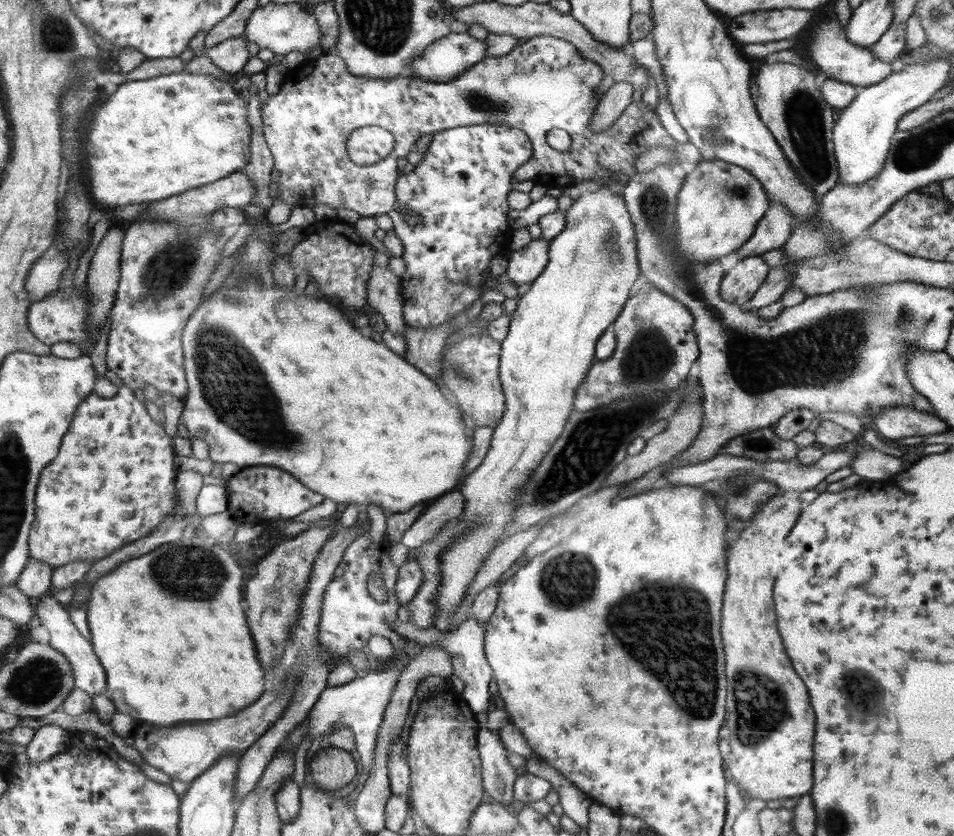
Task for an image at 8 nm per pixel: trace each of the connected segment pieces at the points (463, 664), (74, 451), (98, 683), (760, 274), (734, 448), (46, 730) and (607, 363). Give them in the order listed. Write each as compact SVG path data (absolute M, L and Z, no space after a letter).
M472 613L468 614L465 622L460 623L458 628L450 632L440 631L433 626L428 629L420 629L410 622L404 624L400 620L396 620L396 623L390 624L390 626L394 631L403 634L407 640L415 640L421 645L433 644L433 642L439 644L450 655L454 667L453 674L460 678L466 686L460 696L467 702L472 712L476 715L478 712L492 708L489 688L490 681L493 679L493 670L485 653L485 628L480 626L480 622L472 616Z
M122 385L118 389L118 393L111 398L99 397L96 392L88 394L75 410L74 418L63 436L56 458L40 473L35 496L35 517L28 537L30 559L36 560L36 562L44 562L44 564L52 567L66 566L70 562L90 562L92 564L94 561L108 557L129 542L137 541L139 538L150 534L151 530L156 528L174 510L177 501L175 478L179 470L174 464L175 456L172 438L168 436L163 424L158 424L152 420L139 393L134 392L126 385Z
M43 595L34 611L40 620L40 626L46 628L50 633L50 644L59 650L71 664L74 675L74 686L86 692L91 698L95 695L104 694L106 691L106 673L99 658L93 651L93 646L88 636L82 634L74 627L68 612L63 605L54 597Z
M761 255L748 256L725 273L718 286L721 297L726 302L745 307L765 281L771 266Z
M766 427L731 438L717 454L743 456L758 462L790 462L797 458L799 449L792 439L782 440L770 427Z
M44 725L35 730L26 746L26 756L32 762L44 762L60 754L73 741L72 732L58 725Z
M645 283L636 296L630 297L611 324L616 335L616 350L610 358L592 363L585 378L576 389L573 412L586 412L595 407L607 406L634 394L648 394L651 390L668 390L687 380L692 364L699 357L697 338L693 329L692 313L677 299L664 294L654 285Z

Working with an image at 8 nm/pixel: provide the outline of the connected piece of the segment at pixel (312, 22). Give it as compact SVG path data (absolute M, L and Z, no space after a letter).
M271 1L254 9L247 20L244 35L248 41L255 42L260 48L268 48L275 55L298 51L308 56L312 47L319 45L322 33L315 16L307 13L301 3L276 4Z

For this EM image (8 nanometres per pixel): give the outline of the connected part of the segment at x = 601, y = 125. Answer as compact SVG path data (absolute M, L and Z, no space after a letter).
M615 82L608 92L600 96L598 107L588 125L590 132L606 132L633 102L634 90L628 82Z

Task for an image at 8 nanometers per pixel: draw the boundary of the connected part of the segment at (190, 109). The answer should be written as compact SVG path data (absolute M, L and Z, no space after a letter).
M173 73L147 80L127 81L118 87L114 94L106 97L104 104L98 106L92 124L88 126L88 140L86 140L86 176L90 180L92 198L104 206L126 206L126 204L140 204L140 202L154 202L162 198L173 197L185 193L187 190L198 188L216 182L234 171L243 170L251 155L250 125L246 114L246 101L234 92L232 81L202 74Z

